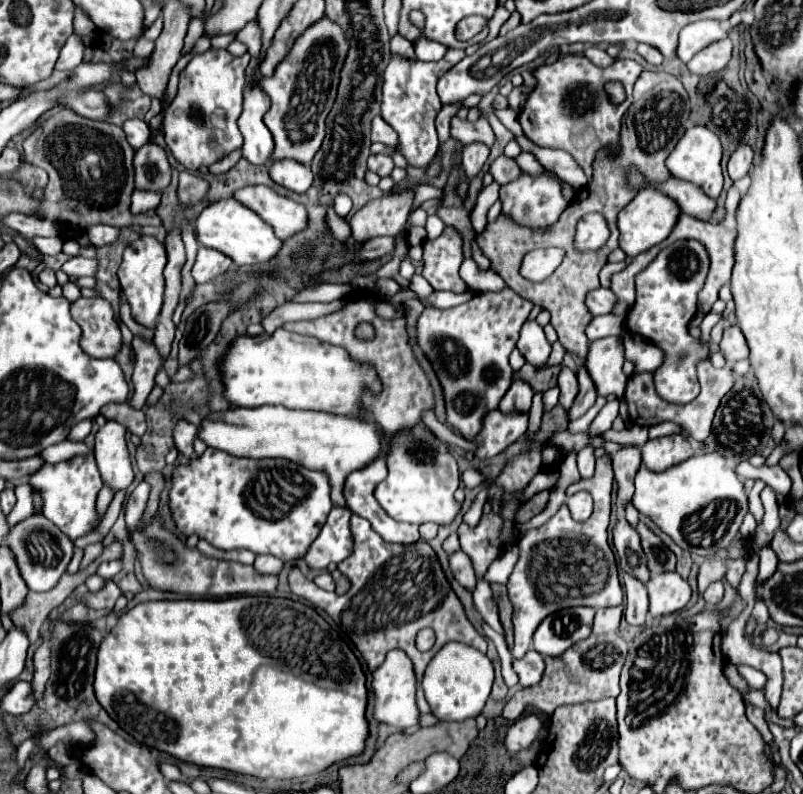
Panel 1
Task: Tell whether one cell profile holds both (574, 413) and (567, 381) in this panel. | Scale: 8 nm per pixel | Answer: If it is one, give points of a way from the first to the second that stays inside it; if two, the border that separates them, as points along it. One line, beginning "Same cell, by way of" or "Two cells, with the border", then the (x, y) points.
Two cells, with the border (567, 410), (570, 410), (571, 404), (574, 402), (574, 399), (578, 394), (577, 372)

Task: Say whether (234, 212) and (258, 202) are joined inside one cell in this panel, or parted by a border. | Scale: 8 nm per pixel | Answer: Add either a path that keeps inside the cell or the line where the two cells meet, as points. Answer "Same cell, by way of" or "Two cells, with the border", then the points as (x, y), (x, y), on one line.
Two cells, with the border (234, 198), (252, 209), (262, 219), (265, 219), (274, 228), (276, 235), (283, 242)

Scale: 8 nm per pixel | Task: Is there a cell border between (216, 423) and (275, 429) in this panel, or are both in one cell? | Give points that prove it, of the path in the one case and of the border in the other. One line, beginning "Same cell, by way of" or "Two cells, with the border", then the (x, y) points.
Same cell, by way of (266, 433)

